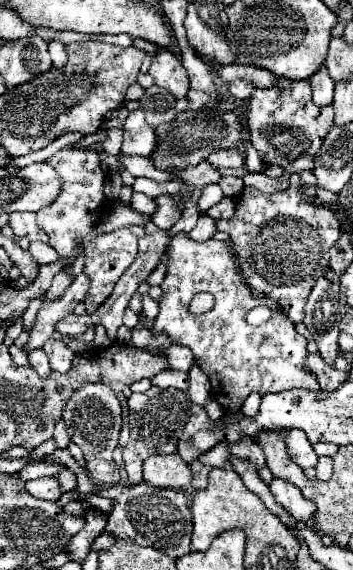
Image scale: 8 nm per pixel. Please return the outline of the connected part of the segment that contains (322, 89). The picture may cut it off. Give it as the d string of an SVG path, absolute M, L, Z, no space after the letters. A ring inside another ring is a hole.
M321 67L319 71L315 71L315 75L309 77L311 81L311 89L313 89L313 101L319 107L331 105L333 103L333 87L335 83L331 83L331 77L327 75L327 69Z

